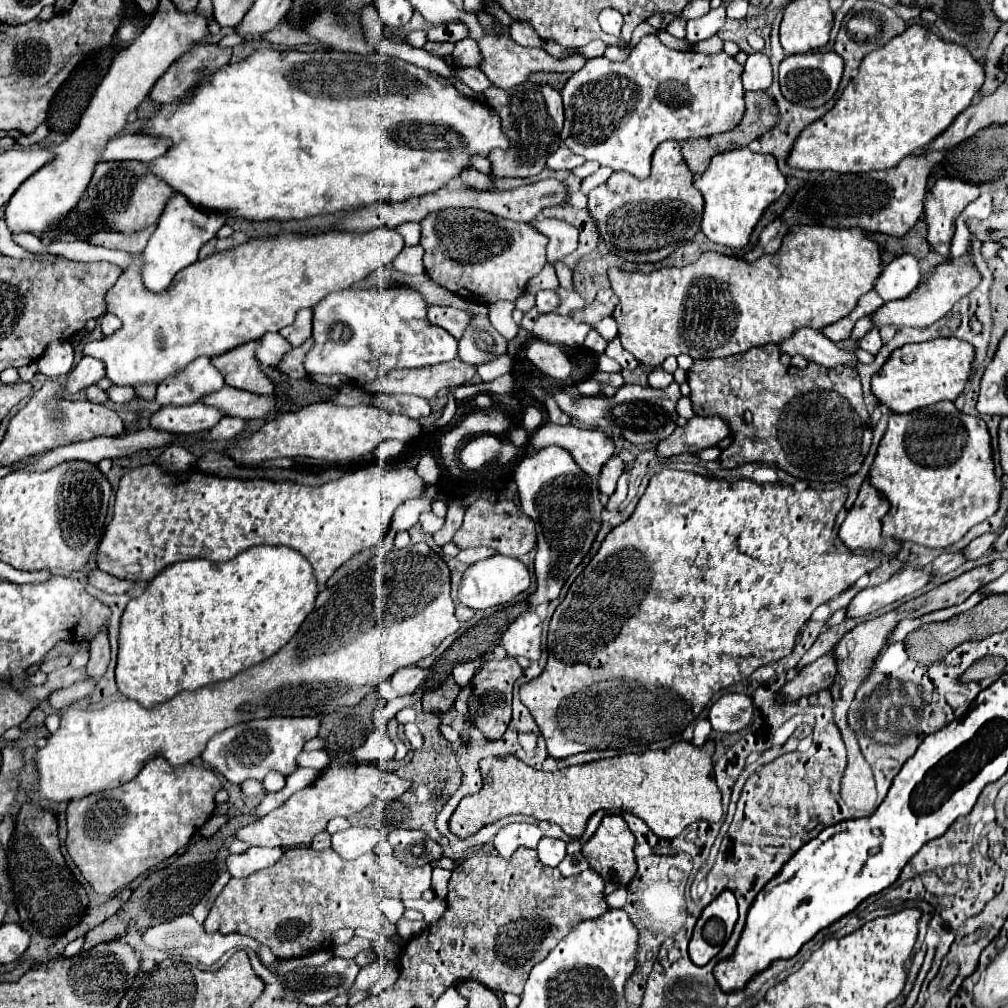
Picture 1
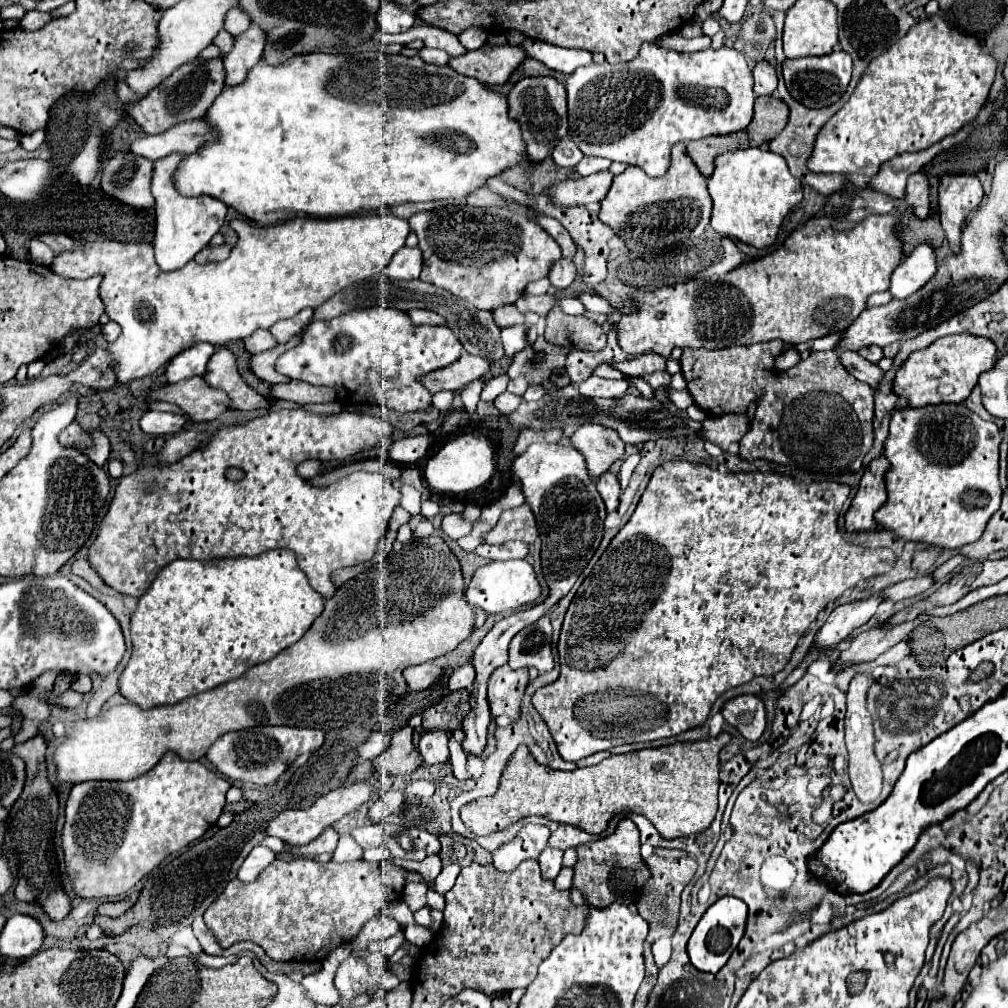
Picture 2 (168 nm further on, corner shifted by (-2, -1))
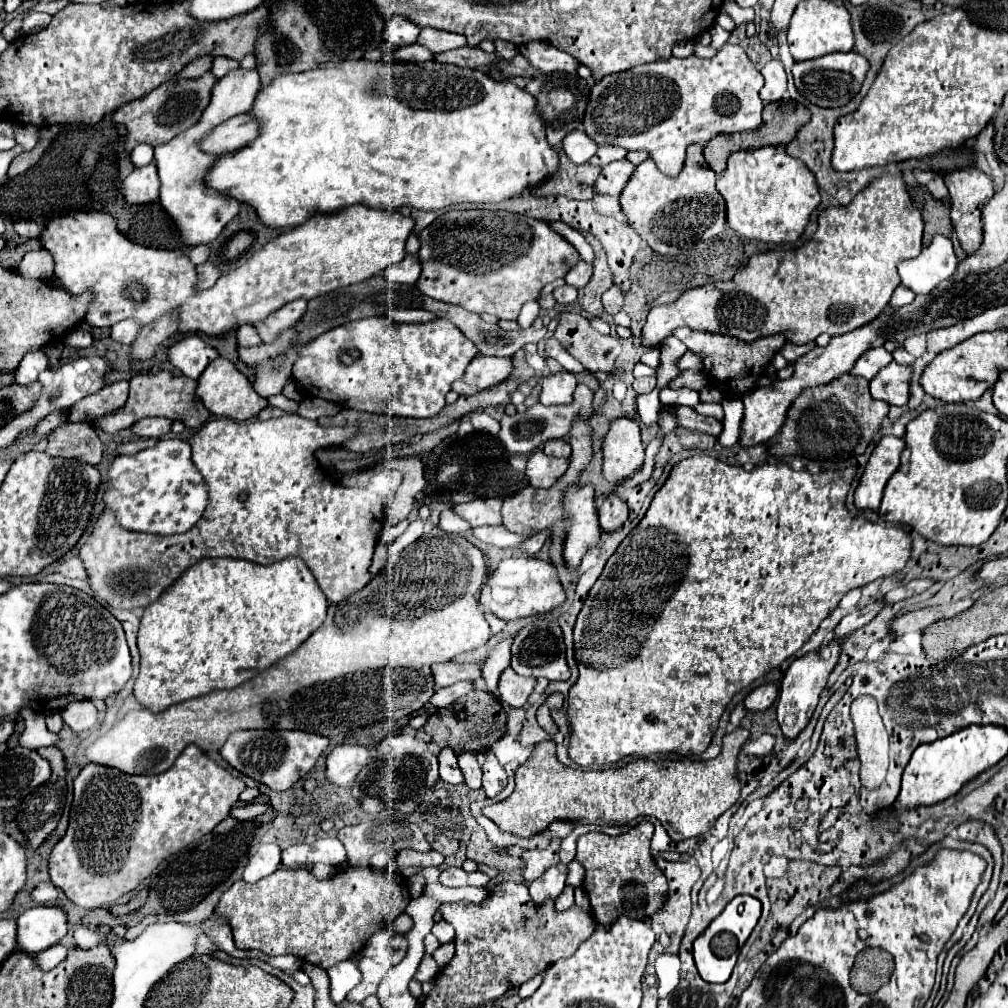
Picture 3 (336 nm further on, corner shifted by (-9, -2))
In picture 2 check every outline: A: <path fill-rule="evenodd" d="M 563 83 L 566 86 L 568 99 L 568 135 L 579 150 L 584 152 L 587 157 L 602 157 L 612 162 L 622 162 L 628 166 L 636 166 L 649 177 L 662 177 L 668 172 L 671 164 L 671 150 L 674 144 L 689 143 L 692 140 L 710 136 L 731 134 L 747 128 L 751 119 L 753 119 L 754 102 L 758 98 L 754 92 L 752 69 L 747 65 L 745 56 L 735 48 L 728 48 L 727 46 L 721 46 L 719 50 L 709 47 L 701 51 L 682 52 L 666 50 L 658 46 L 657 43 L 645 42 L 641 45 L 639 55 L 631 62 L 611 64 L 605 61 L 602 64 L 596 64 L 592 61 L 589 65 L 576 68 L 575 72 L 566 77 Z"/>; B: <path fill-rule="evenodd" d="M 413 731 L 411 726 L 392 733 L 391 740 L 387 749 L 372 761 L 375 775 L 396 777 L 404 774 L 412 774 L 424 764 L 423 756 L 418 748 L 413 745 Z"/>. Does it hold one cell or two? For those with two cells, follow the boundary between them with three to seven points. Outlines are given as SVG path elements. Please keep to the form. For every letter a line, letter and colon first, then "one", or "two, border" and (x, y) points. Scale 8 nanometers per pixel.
A: one
B: one

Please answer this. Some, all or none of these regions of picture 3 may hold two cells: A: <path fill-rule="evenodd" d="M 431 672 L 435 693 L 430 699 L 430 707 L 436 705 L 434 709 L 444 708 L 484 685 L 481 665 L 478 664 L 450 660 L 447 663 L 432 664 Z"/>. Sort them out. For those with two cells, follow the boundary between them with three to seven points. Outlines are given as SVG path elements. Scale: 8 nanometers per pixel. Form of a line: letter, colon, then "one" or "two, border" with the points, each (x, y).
A: two, border (479, 685), (473, 680), (464, 679), (435, 690)

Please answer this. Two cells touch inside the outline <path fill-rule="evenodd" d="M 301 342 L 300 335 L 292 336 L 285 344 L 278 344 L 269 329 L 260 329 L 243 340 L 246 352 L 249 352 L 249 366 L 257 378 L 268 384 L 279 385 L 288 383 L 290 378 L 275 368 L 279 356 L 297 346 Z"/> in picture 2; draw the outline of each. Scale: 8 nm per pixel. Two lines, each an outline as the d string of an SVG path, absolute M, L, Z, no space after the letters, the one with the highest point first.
M260 329L253 332L253 335L243 340L244 348L249 355L266 352L267 349L278 345L277 341L269 332L269 329Z
M300 335L292 336L285 344L278 344L273 348L267 349L266 352L250 355L249 366L254 376L272 385L288 383L290 378L276 370L275 362L278 361L281 354L297 346L299 342L301 342Z

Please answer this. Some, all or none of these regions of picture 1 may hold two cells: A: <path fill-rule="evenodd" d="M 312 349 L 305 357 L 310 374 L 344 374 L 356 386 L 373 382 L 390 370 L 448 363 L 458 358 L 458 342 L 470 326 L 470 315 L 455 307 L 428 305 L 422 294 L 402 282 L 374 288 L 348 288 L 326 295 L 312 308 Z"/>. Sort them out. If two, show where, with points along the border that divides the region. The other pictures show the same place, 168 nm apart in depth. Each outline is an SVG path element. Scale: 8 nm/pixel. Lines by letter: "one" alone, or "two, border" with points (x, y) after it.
A: two, border (430, 306), (426, 313), (428, 320), (444, 328), (458, 341)

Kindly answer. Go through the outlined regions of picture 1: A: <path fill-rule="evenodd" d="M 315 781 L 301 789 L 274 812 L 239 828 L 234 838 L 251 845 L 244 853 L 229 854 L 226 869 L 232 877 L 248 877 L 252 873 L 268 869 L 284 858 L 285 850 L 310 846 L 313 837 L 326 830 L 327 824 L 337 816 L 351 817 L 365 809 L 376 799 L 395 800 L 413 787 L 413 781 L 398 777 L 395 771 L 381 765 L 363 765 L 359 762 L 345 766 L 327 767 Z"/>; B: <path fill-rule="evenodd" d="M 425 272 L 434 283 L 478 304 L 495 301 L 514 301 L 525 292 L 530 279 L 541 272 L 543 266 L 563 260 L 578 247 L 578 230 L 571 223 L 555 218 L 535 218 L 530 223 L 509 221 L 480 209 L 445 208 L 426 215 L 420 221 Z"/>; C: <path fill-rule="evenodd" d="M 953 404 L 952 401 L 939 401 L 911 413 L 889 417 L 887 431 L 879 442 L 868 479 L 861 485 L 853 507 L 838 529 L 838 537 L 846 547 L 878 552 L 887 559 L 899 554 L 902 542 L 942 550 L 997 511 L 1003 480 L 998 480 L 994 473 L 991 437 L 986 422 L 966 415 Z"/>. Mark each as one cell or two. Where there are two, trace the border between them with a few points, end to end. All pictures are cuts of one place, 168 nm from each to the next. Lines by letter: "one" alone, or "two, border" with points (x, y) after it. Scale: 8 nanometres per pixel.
A: two, border (251, 846), (280, 846), (284, 850)
B: two, border (530, 223), (547, 239), (545, 248), (547, 261)
C: two, border (868, 479), (889, 506), (881, 519), (881, 533), (885, 537), (901, 542)

